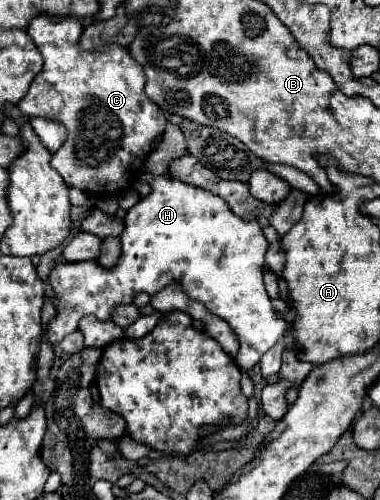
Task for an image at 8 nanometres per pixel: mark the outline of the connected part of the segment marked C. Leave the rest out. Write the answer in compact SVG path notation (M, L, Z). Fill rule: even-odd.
M38 16L30 22L28 34L44 56L44 68L30 84L30 90L22 98L18 108L26 116L50 118L66 126L68 138L60 146L60 150L52 154L52 168L58 170L66 186L78 188L88 194L108 192L108 182L114 182L116 186L126 186L126 174L132 174L132 168L146 160L146 156L152 152L150 144L160 138L166 128L166 118L162 110L144 94L146 76L142 66L134 62L128 50L122 50L120 46L108 46L100 52L82 50L78 44L80 20L76 18L50 20L48 16Z

